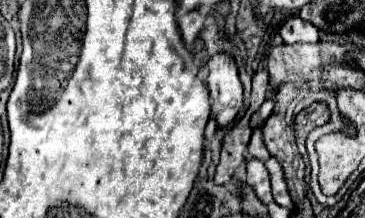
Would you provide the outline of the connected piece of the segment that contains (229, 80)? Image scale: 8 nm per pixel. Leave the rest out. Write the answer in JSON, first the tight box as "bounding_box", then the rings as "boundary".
{"bounding_box":[208,53,242,129],"boundary":[[[218,53],[208,61],[208,91],[214,103],[214,121],[220,129],[234,123],[242,109],[242,83],[232,57]]]}

